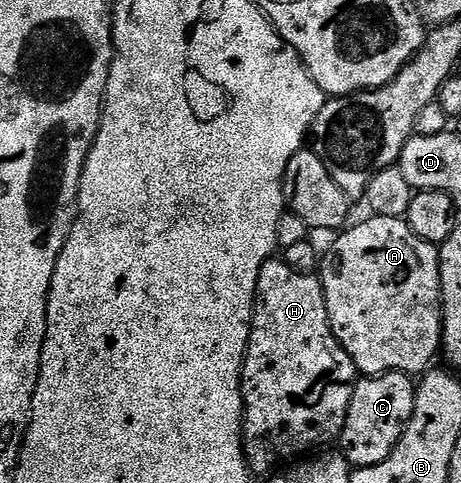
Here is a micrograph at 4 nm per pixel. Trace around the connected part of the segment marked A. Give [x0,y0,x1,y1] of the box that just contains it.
[318,215,442,377]

